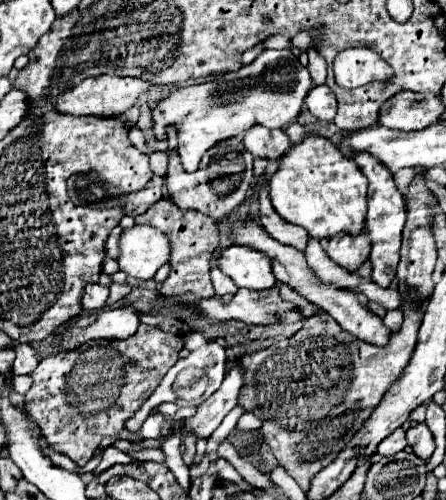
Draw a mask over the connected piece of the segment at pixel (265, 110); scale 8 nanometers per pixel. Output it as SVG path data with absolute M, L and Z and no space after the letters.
M266 50L250 66L242 66L238 72L216 76L208 82L184 86L162 96L152 106L154 138L166 140L166 126L176 126L178 132L178 156L186 172L196 172L206 150L222 140L244 134L248 128L260 124L268 128L288 126L302 110L310 84L310 72L288 50Z

